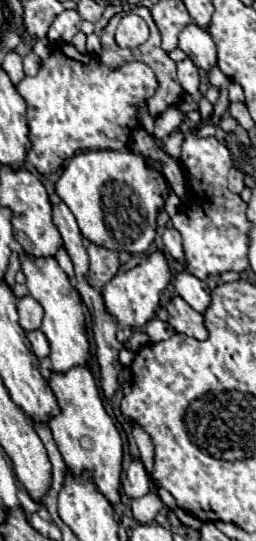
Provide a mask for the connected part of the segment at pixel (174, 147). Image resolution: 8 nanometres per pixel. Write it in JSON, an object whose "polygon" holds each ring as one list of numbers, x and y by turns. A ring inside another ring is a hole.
{"polygon":[[176,132,176,134,172,134,172,136,168,138,168,142,162,144,162,148,164,148,170,156,178,158,178,156,180,156,180,144,182,144,182,140,184,140,184,134,182,134,182,132]]}

